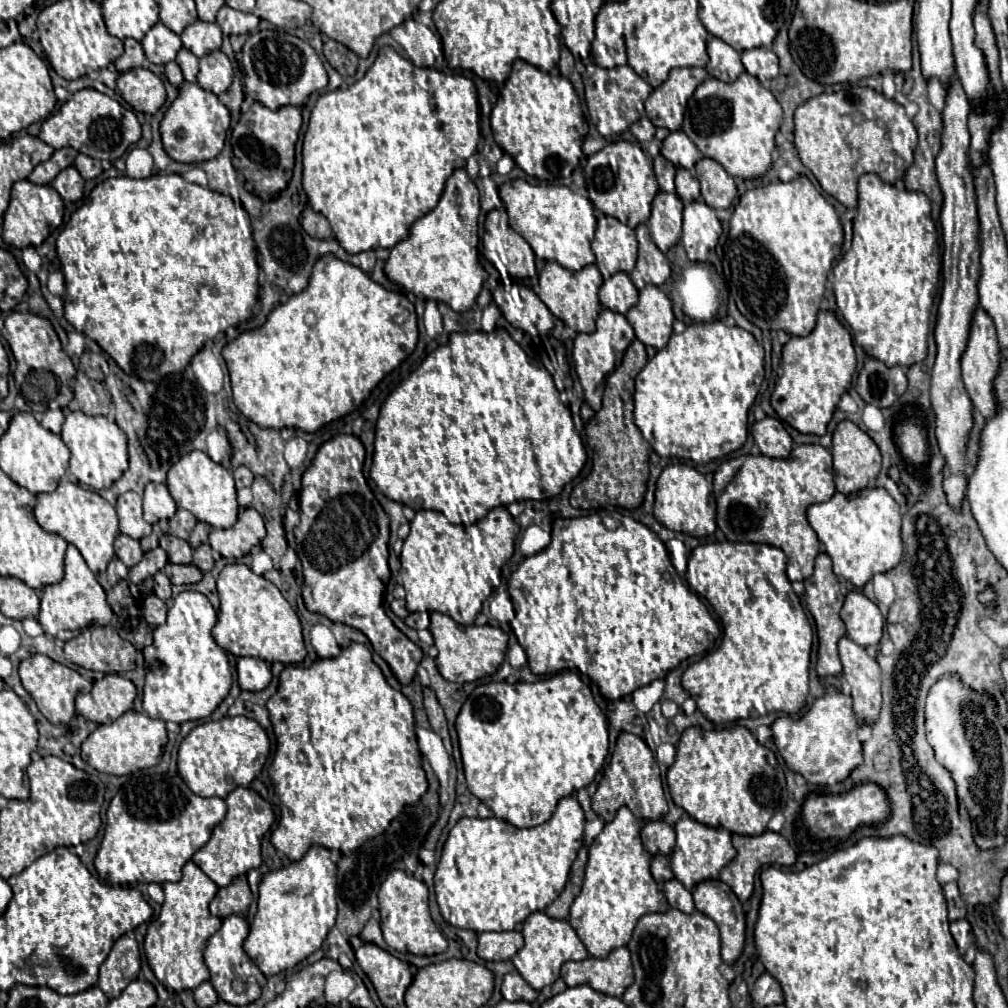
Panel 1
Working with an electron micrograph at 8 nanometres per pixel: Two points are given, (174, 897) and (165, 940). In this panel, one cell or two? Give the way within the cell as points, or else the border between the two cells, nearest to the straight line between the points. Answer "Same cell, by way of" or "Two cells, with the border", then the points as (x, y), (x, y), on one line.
Same cell, by way of (167, 913), (170, 925)

